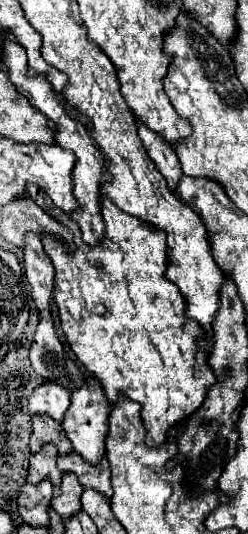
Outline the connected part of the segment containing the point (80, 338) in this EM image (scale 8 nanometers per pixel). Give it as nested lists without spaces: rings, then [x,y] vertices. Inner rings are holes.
[[[29,185],[27,191],[37,205],[49,209],[49,215],[71,229],[77,245],[75,253],[69,255],[67,245],[59,239],[43,237],[43,247],[55,265],[53,299],[73,353],[101,379],[109,403],[115,403],[119,393],[141,403],[149,447],[165,443],[169,427],[199,409],[209,387],[217,381],[207,365],[207,353],[197,345],[199,335],[203,335],[199,323],[185,317],[183,295],[163,277],[167,267],[165,235],[103,199],[105,241],[99,247],[89,247],[69,215],[47,207],[49,199],[37,185]]]

